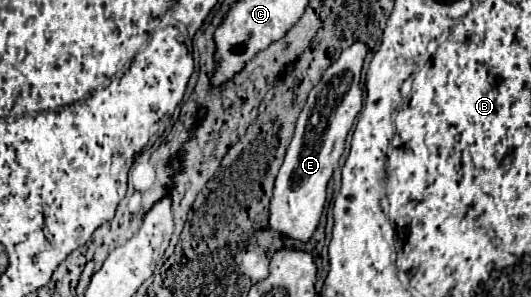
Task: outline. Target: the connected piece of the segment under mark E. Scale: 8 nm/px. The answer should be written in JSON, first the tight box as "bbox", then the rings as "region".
{"bbox":[268,42,366,242],"region":[[[354,42],[342,52],[342,56],[324,72],[320,84],[316,84],[296,120],[294,138],[286,150],[284,164],[276,176],[268,224],[284,238],[308,242],[318,228],[320,216],[326,204],[326,184],[344,152],[346,136],[362,108],[360,72],[366,56],[366,46]]]}

